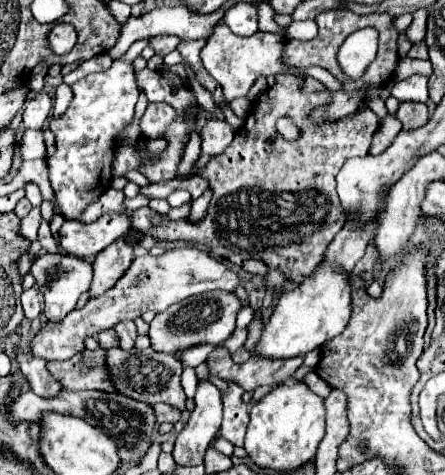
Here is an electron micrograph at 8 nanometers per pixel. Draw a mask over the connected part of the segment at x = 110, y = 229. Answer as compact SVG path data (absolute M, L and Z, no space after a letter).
M106 213L98 221L86 225L80 221L64 221L58 245L78 257L90 257L106 249L114 239L126 235L132 223L122 213Z

